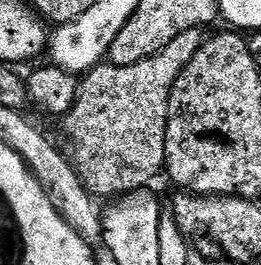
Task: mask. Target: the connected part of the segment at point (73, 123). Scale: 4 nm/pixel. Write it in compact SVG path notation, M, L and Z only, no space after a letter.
M201 28L184 31L168 47L156 55L131 65L99 63L79 80L78 94L64 115L66 137L70 140L70 153L83 188L95 198L115 199L123 194L147 188L157 173L163 172L166 163L166 112L170 102L170 88L180 71L196 55L202 45Z

